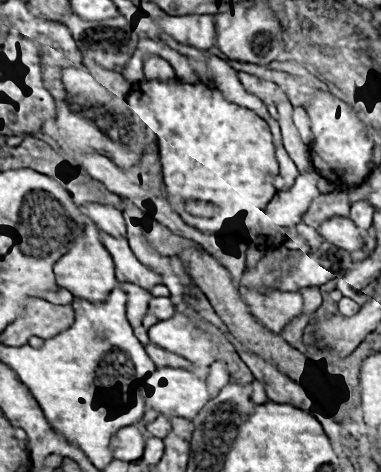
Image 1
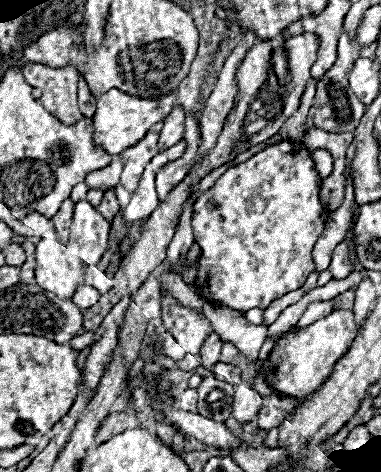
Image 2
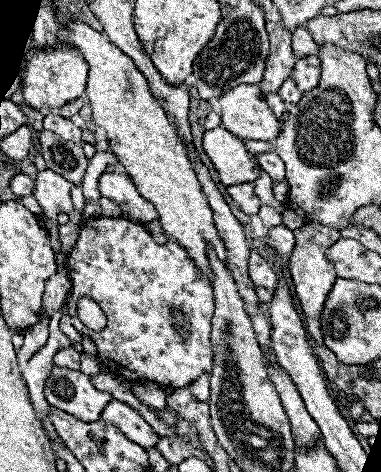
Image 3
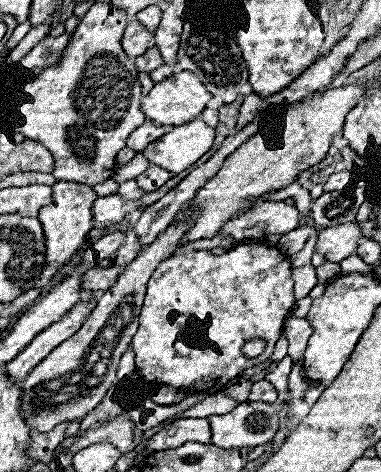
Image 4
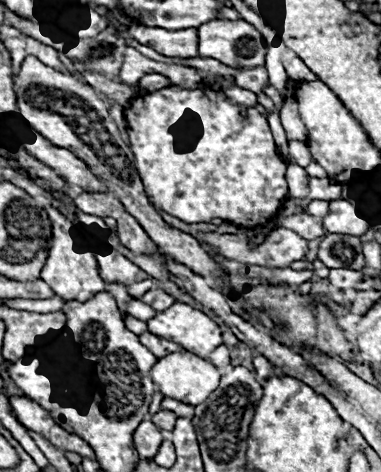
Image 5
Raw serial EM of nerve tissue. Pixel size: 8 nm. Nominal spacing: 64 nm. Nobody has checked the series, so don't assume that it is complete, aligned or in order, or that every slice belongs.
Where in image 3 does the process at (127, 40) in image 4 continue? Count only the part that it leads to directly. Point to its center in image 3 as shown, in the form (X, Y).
(307, 74)

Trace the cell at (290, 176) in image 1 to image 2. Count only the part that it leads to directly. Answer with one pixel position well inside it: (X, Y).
(278, 305)

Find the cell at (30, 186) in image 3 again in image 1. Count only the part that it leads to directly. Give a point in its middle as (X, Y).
(361, 213)

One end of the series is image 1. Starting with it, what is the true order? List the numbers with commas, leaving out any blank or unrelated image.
1, 2, 5, 4, 3

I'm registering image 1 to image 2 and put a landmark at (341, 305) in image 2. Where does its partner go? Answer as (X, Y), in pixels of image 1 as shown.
(300, 96)

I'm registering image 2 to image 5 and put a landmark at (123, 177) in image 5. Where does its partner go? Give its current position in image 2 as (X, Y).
(224, 150)

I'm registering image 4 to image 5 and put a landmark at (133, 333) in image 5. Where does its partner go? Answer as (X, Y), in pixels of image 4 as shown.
(124, 144)

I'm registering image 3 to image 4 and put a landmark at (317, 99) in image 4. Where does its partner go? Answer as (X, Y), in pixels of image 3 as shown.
(121, 62)

